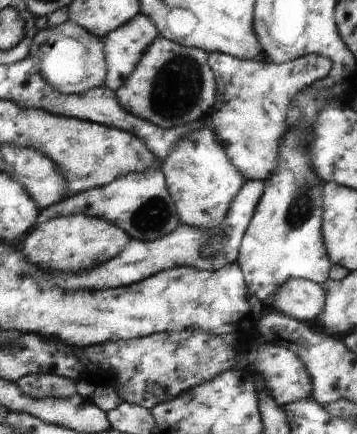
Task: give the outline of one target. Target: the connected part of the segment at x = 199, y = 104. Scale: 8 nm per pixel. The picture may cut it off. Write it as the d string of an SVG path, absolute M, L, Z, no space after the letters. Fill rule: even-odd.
M160 36L148 48L136 71L127 83L117 89L116 97L129 113L161 126L173 129L192 121L202 121L215 107L218 96L216 74L208 63L209 52Z

